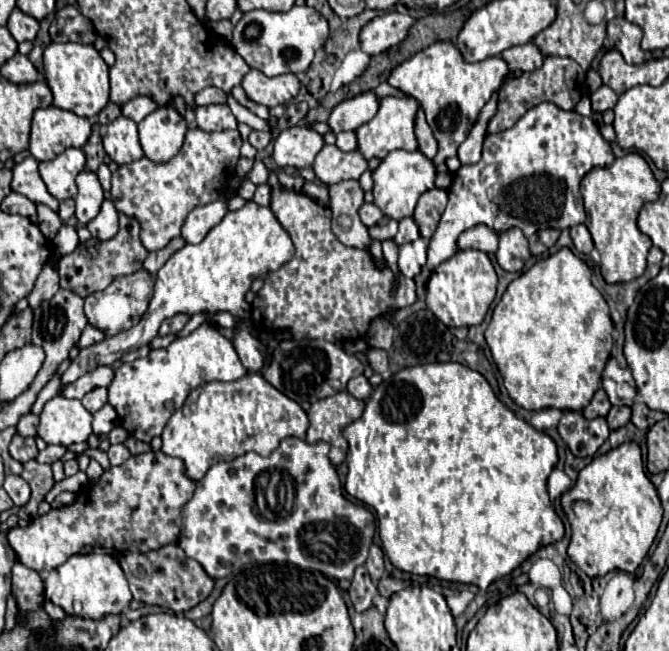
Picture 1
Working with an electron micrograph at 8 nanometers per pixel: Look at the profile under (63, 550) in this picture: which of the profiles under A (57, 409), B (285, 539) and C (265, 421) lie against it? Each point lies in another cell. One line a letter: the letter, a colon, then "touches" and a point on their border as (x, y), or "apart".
A: apart
B: touches (181, 511)
C: touches (182, 461)

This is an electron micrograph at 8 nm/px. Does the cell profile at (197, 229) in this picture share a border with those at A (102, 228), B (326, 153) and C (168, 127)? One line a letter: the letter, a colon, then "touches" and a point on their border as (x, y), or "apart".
A: apart
B: apart
C: apart

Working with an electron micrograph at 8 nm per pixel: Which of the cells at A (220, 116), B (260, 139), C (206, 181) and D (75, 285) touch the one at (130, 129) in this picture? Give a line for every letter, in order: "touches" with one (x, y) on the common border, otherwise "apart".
A: apart
B: apart
C: touches (131, 161)
D: apart

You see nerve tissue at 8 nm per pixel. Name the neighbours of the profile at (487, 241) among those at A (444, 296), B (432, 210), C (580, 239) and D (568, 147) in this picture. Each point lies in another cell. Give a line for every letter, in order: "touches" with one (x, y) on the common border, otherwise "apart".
A: touches (474, 249)
B: apart
C: apart
D: touches (473, 227)

